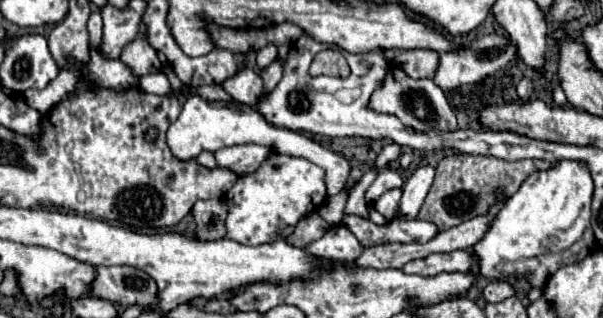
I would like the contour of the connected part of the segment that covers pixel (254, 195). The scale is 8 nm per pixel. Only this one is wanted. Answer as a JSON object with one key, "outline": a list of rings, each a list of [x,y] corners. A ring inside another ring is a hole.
{"outline":[[[273,153],[255,173],[239,177],[237,183],[227,191],[227,239],[245,245],[275,241],[283,227],[299,223],[301,217],[317,211],[325,199],[325,171],[321,167],[309,159]]]}

